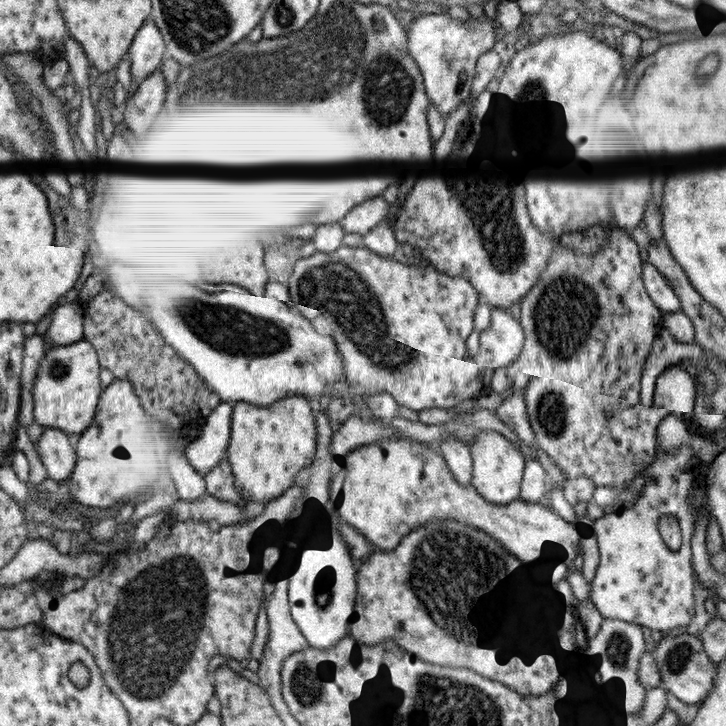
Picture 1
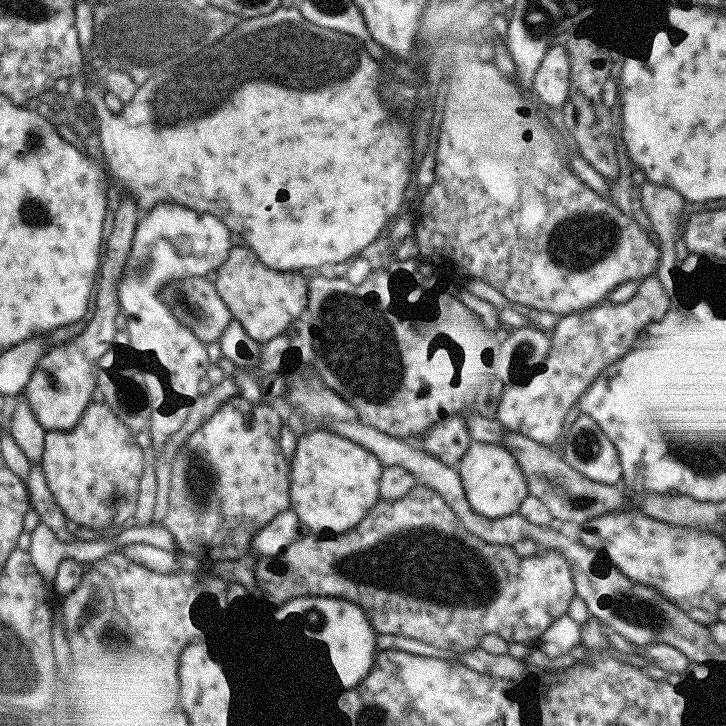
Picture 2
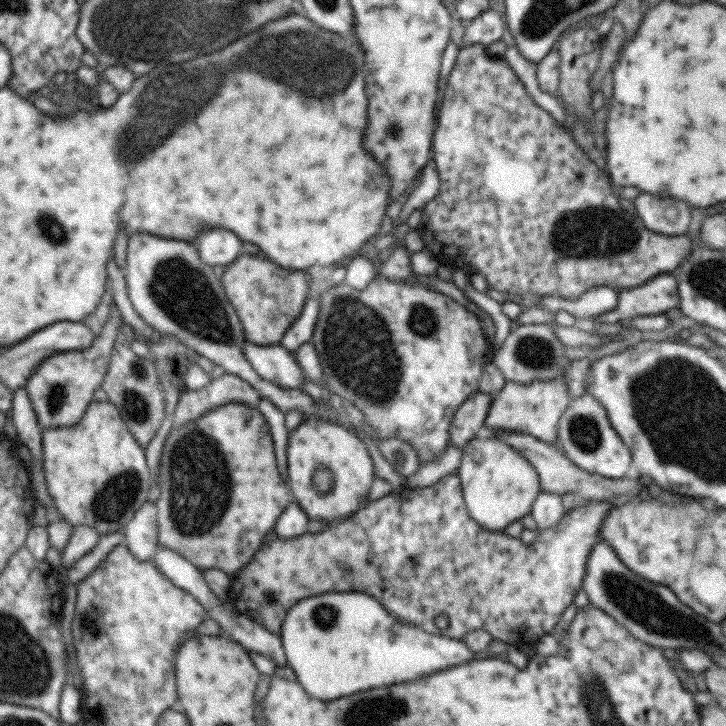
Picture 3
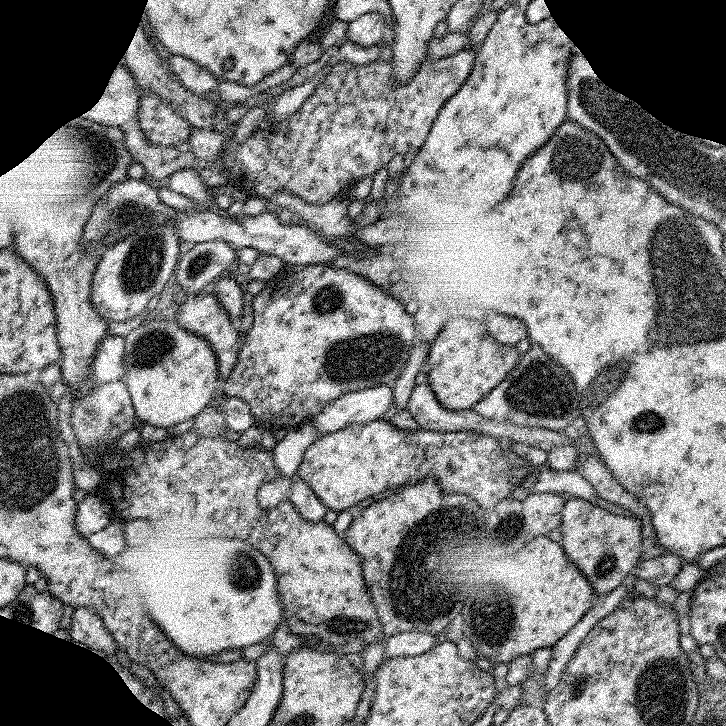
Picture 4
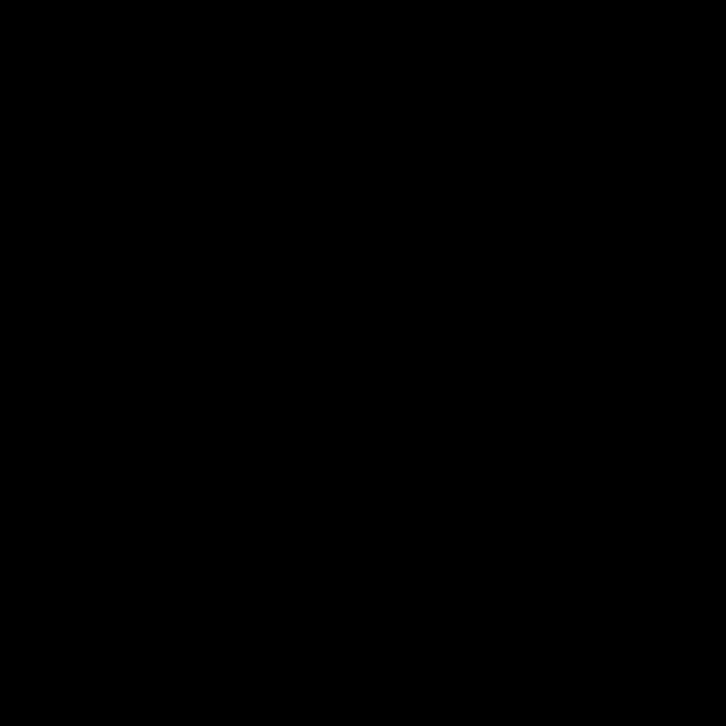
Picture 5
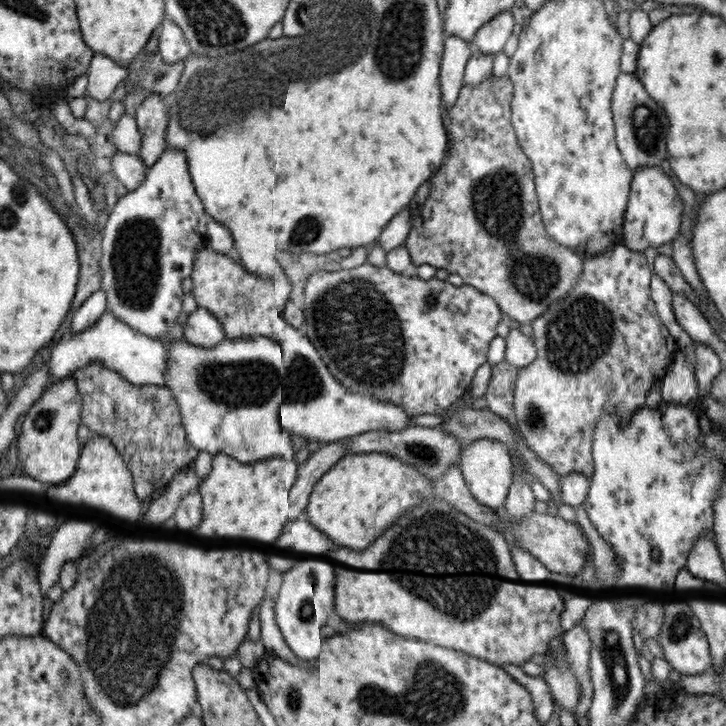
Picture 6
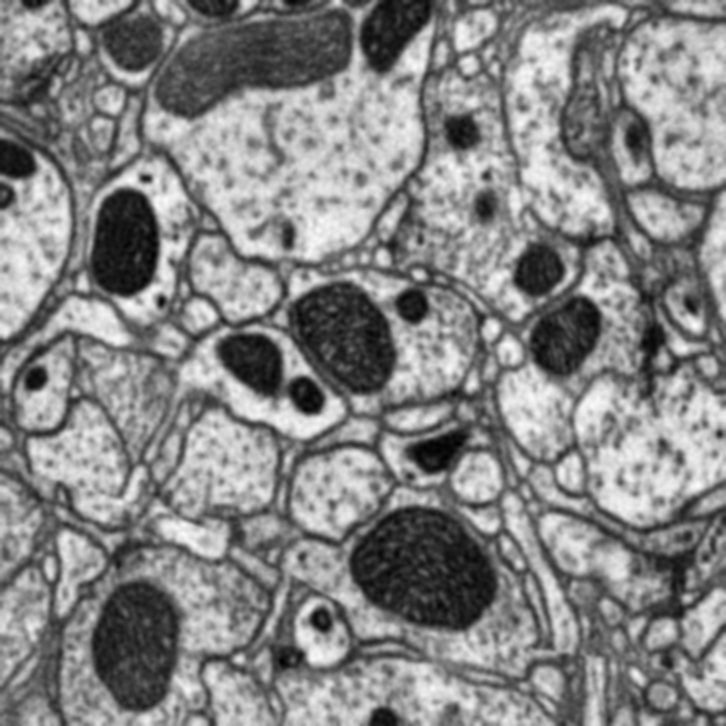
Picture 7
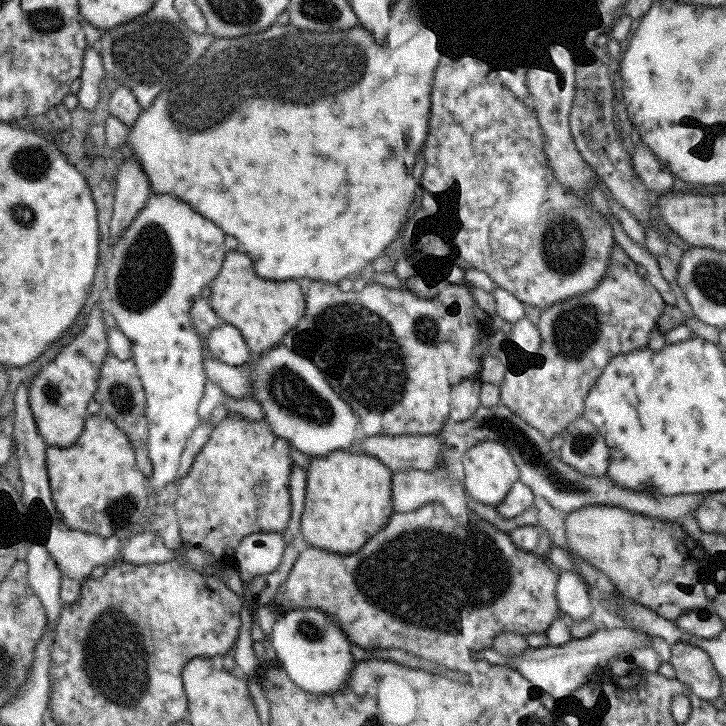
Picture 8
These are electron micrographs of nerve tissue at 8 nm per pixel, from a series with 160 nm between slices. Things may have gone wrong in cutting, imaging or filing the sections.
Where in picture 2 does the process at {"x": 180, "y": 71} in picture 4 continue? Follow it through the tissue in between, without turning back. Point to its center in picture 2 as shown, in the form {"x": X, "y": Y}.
{"x": 663, "y": 207}

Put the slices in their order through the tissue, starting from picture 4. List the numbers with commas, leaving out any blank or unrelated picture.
4, 3, 2, 8, 7, 6, 1

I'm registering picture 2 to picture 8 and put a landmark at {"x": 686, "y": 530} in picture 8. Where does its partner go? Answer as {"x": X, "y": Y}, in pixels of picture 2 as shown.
{"x": 688, "y": 542}

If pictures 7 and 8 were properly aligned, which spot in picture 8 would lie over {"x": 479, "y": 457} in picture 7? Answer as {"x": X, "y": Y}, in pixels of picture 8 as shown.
{"x": 492, "y": 449}

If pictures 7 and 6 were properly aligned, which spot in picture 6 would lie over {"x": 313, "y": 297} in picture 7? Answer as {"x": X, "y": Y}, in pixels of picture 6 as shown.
{"x": 327, "y": 294}

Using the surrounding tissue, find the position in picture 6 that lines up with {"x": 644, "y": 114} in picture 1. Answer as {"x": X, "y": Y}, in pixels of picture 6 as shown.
{"x": 659, "y": 78}

